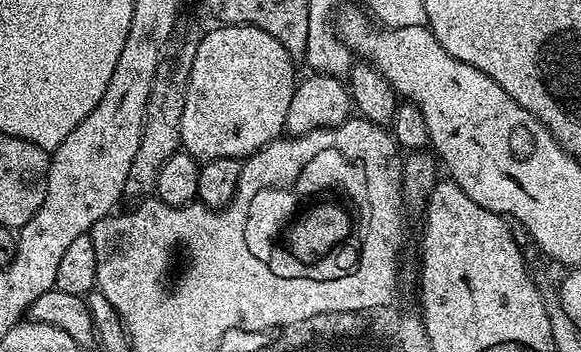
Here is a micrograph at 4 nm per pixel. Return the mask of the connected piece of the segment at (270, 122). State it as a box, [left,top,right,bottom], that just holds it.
[180,25,295,160]

